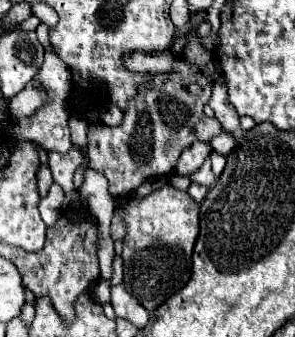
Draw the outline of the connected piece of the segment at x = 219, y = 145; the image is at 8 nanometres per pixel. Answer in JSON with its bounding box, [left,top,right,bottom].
[210,131,236,155]

